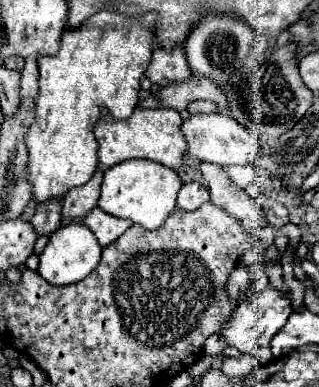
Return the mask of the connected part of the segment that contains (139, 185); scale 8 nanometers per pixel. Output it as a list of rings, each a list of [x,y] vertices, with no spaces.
[[[124,161],[104,171],[98,207],[110,215],[130,219],[146,229],[158,229],[176,207],[182,179],[176,171],[154,161]]]

